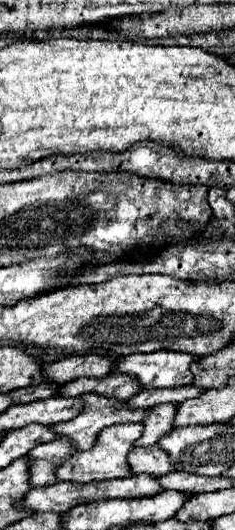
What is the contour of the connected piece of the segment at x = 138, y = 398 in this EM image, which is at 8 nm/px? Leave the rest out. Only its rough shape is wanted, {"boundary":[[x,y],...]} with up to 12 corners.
{"boundary":[[197,385],[177,389],[145,389],[127,405],[149,409],[161,403],[179,405],[207,389]]}

